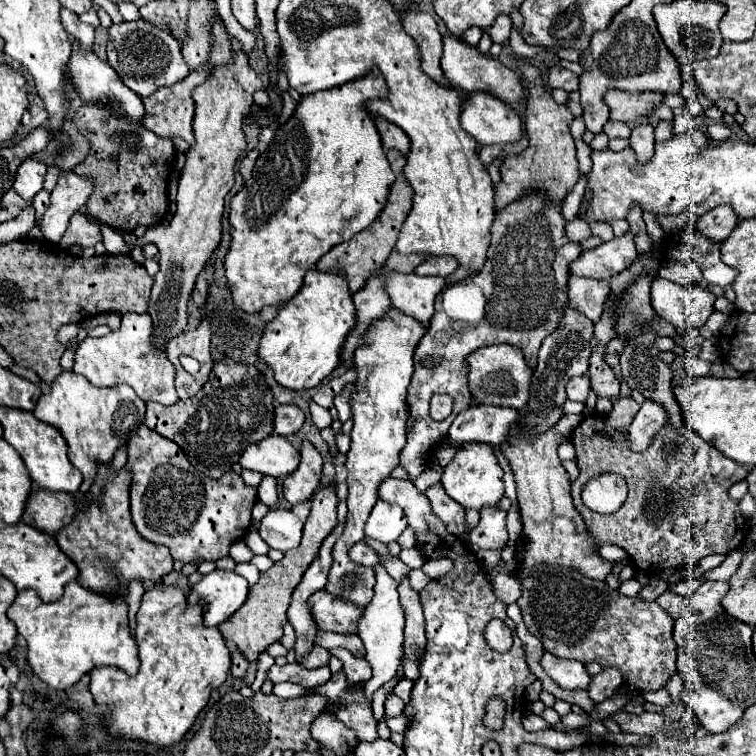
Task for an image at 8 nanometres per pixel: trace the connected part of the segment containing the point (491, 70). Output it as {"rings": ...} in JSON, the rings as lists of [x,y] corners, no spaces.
{"rings":[[[443,35],[443,57],[441,57],[441,69],[445,79],[453,85],[459,87],[467,93],[473,91],[487,91],[487,93],[495,93],[495,97],[499,97],[505,103],[513,103],[523,99],[523,87],[521,81],[517,79],[517,73],[511,71],[509,67],[505,67],[501,61],[493,59],[491,55],[483,55],[479,53],[477,47],[465,43],[459,37],[451,37],[451,35]]]}

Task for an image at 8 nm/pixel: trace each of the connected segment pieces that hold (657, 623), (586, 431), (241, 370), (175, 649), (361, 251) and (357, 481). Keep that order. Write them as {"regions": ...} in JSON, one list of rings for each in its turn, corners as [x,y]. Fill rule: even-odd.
{"regions":[[[[535,565],[521,581],[517,605],[521,607],[523,623],[549,653],[581,663],[597,661],[603,669],[617,667],[625,681],[623,687],[639,693],[657,691],[677,671],[673,619],[657,601],[625,597],[605,581],[589,579],[575,569]]],[[[619,397],[607,417],[585,417],[571,433],[579,465],[579,477],[571,483],[571,497],[595,545],[601,547],[603,543],[613,543],[623,547],[639,571],[663,571],[693,565],[707,555],[727,555],[737,549],[749,533],[749,523],[741,515],[739,501],[733,501],[727,491],[733,483],[745,479],[747,469],[735,465],[731,459],[723,459],[721,453],[707,443],[703,443],[701,453],[693,451],[687,439],[671,425],[665,425],[655,435],[645,453],[631,451],[625,435],[637,411],[639,405],[631,397]],[[609,471],[625,477],[629,495],[619,511],[613,515],[599,515],[583,505],[581,489],[593,475]]],[[[233,359],[215,363],[207,385],[189,401],[177,401],[171,407],[147,403],[145,425],[177,443],[191,465],[211,479],[219,479],[239,461],[245,447],[271,435],[273,431],[273,395],[265,377],[253,365],[241,365]]],[[[155,585],[141,601],[135,641],[139,647],[139,673],[129,677],[115,667],[97,667],[89,673],[89,691],[97,705],[107,707],[103,729],[121,741],[149,743],[159,749],[179,743],[207,705],[211,691],[227,677],[231,653],[217,627],[203,625],[199,605],[187,609],[187,597],[179,587]]],[[[389,149],[387,151],[387,159],[389,159],[389,165],[391,165],[391,169],[395,173],[395,181],[393,181],[393,185],[389,189],[387,203],[381,209],[381,213],[375,219],[375,223],[371,227],[363,229],[361,233],[353,235],[349,241],[335,245],[327,255],[323,255],[317,261],[317,269],[319,271],[339,271],[339,273],[343,273],[347,277],[347,281],[349,281],[351,293],[357,293],[359,289],[363,289],[363,285],[367,283],[367,279],[383,267],[385,259],[389,257],[389,253],[395,247],[397,233],[399,233],[399,229],[401,229],[403,221],[407,219],[407,215],[411,211],[411,205],[413,205],[413,189],[409,187],[409,183],[405,181],[405,175],[403,175],[405,157],[397,149]]],[[[389,309],[387,315],[371,325],[371,331],[365,335],[365,345],[357,349],[355,353],[355,369],[357,369],[357,393],[353,395],[351,407],[353,407],[353,431],[351,431],[351,449],[347,453],[345,469],[347,469],[347,485],[349,485],[349,495],[347,495],[347,521],[345,521],[345,531],[343,535],[335,541],[333,545],[333,565],[331,573],[327,575],[327,593],[339,595],[343,599],[349,599],[353,605],[365,607],[367,601],[373,597],[373,585],[375,585],[375,571],[373,567],[363,567],[355,565],[349,559],[349,549],[365,537],[365,521],[379,499],[377,489],[379,483],[391,475],[391,471],[399,465],[399,453],[405,447],[407,441],[407,409],[405,409],[405,399],[407,399],[407,387],[409,379],[413,375],[413,353],[423,337],[425,327],[415,321],[413,317],[407,317],[399,313],[397,309]],[[347,573],[357,573],[361,575],[359,585],[353,587],[343,587],[341,579]]]]}

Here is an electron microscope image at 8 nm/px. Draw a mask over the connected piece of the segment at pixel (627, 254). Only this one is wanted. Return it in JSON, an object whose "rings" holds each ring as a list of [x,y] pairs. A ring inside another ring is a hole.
{"rings":[[[633,233],[611,239],[593,251],[583,251],[579,259],[569,265],[569,275],[589,279],[609,279],[627,269],[637,257]]]}

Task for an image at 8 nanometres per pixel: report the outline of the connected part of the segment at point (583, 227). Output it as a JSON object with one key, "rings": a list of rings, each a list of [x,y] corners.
{"rings":[[[575,217],[571,223],[565,225],[565,235],[571,241],[581,243],[581,241],[585,241],[585,239],[591,237],[591,229],[589,229],[589,225],[585,221],[581,221],[581,217]]]}

